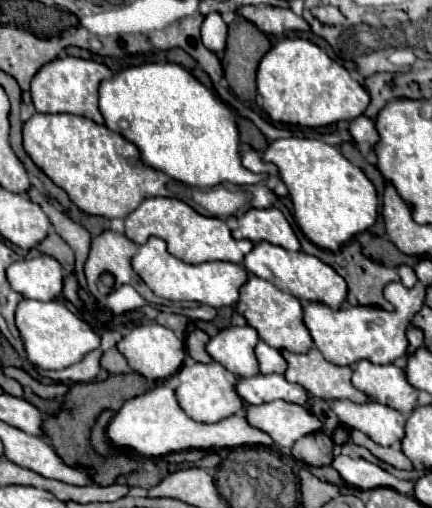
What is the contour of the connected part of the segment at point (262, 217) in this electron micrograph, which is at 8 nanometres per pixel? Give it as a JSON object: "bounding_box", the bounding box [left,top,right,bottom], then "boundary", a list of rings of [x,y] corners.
{"bounding_box":[232,209,300,251],"boundary":[[[248,209],[242,217],[238,217],[236,229],[232,231],[234,239],[248,239],[252,243],[256,241],[272,241],[274,245],[280,245],[284,249],[298,251],[300,243],[282,215],[280,209]]]}

